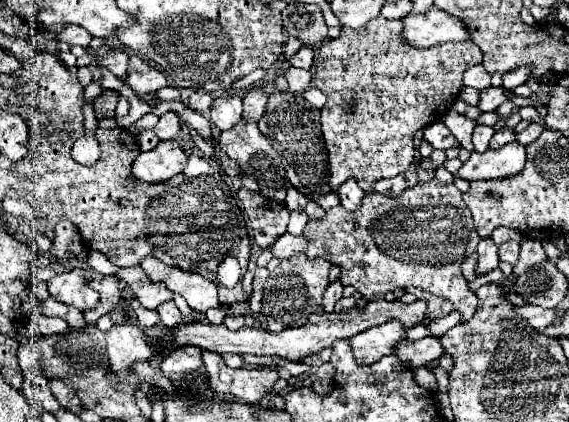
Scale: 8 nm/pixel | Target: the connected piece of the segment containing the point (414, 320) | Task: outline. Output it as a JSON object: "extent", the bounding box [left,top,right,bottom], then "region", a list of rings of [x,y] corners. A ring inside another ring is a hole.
{"extent":[172,298,432,360],"region":[[[380,298],[370,300],[364,308],[352,308],[348,312],[332,312],[332,314],[312,314],[308,322],[300,328],[286,328],[278,334],[262,330],[262,328],[240,328],[240,330],[228,330],[224,324],[212,326],[212,324],[186,324],[174,330],[172,342],[178,346],[192,344],[202,350],[212,350],[218,354],[258,354],[258,356],[280,356],[286,360],[302,360],[310,354],[316,354],[328,346],[332,346],[340,338],[352,338],[358,332],[364,332],[376,324],[384,324],[386,320],[402,320],[404,328],[414,328],[414,326],[428,326],[432,320],[428,316],[428,304],[426,300],[416,300],[412,304],[404,304],[400,300],[386,302]]]}

